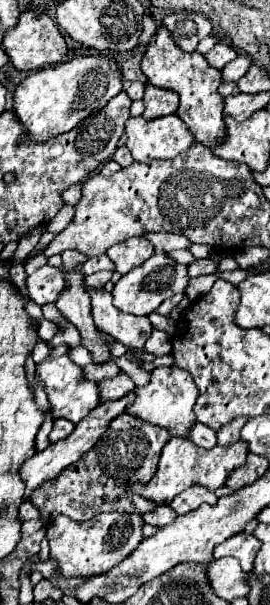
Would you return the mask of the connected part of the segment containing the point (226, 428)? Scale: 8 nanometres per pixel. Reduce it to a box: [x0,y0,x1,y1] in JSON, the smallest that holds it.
[218,418,248,446]

